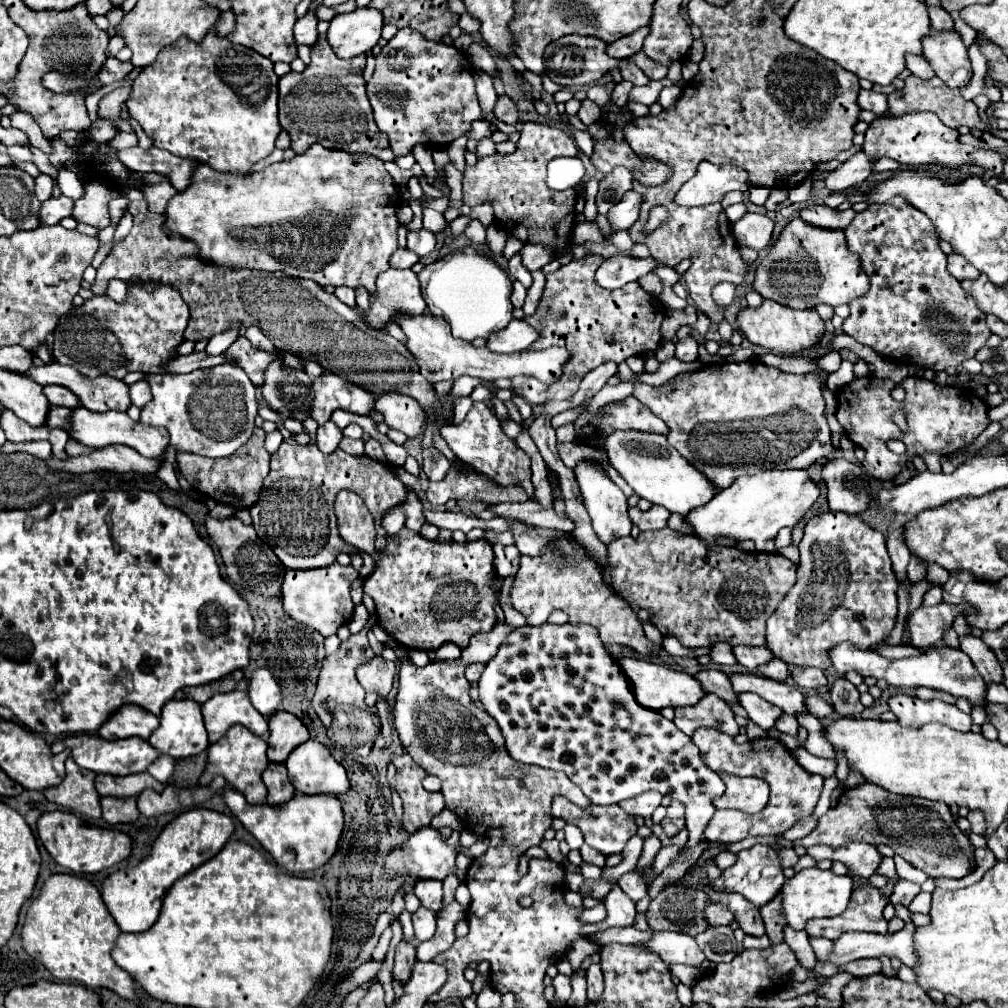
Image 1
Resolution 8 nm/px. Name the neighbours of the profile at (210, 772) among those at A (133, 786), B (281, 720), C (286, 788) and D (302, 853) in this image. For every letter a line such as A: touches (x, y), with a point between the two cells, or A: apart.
A: apart
B: touches (267, 749)
C: touches (264, 783)
D: touches (245, 797)

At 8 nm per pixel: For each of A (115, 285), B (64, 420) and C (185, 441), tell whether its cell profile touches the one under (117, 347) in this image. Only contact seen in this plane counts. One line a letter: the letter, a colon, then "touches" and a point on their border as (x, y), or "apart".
A: touches (119, 300)
B: apart
C: touches (155, 375)

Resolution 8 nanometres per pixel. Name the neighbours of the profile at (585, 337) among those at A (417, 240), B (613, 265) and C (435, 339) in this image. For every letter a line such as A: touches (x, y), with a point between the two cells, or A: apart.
A: apart
B: touches (607, 287)
C: touches (563, 367)

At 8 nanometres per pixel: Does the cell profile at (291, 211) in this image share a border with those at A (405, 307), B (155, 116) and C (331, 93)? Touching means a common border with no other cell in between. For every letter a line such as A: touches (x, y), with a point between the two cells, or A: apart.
A: touches (376, 279)
B: touches (223, 171)
C: touches (365, 153)

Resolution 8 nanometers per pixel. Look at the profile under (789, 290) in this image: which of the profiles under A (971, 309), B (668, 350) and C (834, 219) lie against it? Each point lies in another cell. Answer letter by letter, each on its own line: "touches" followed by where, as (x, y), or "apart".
A: touches (861, 266)
B: apart
C: touches (817, 225)

